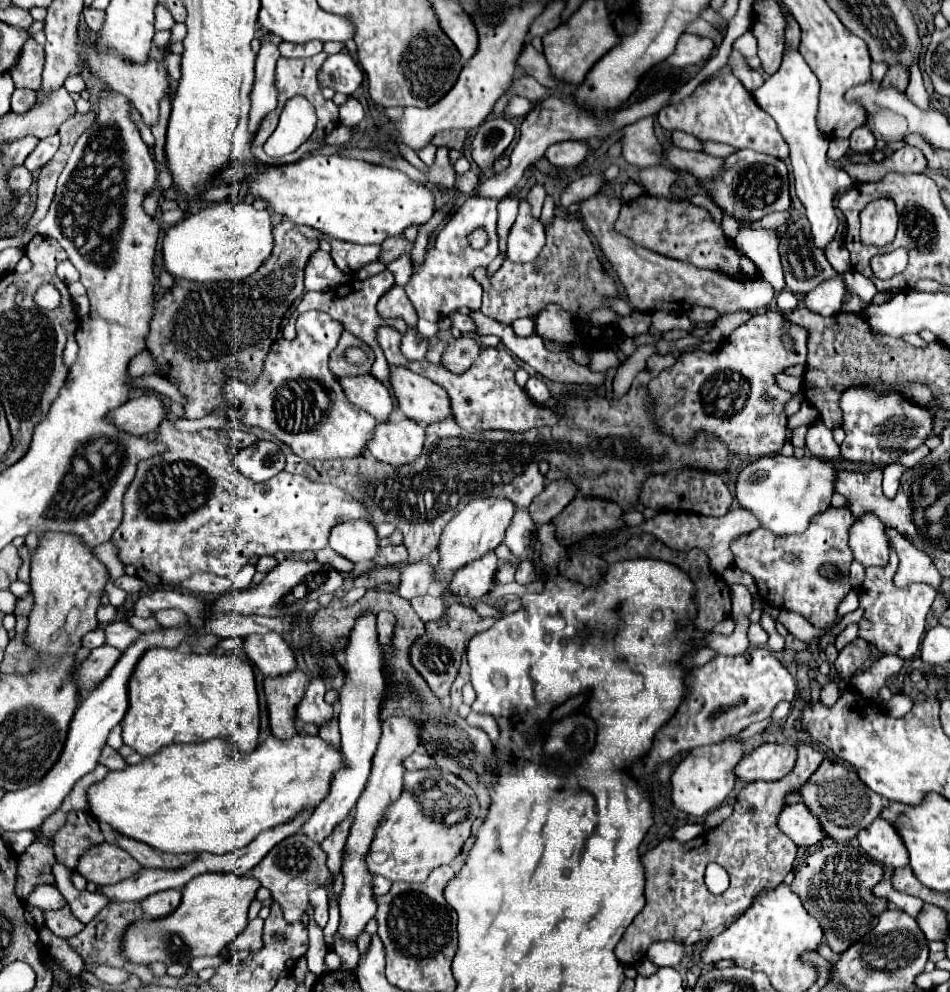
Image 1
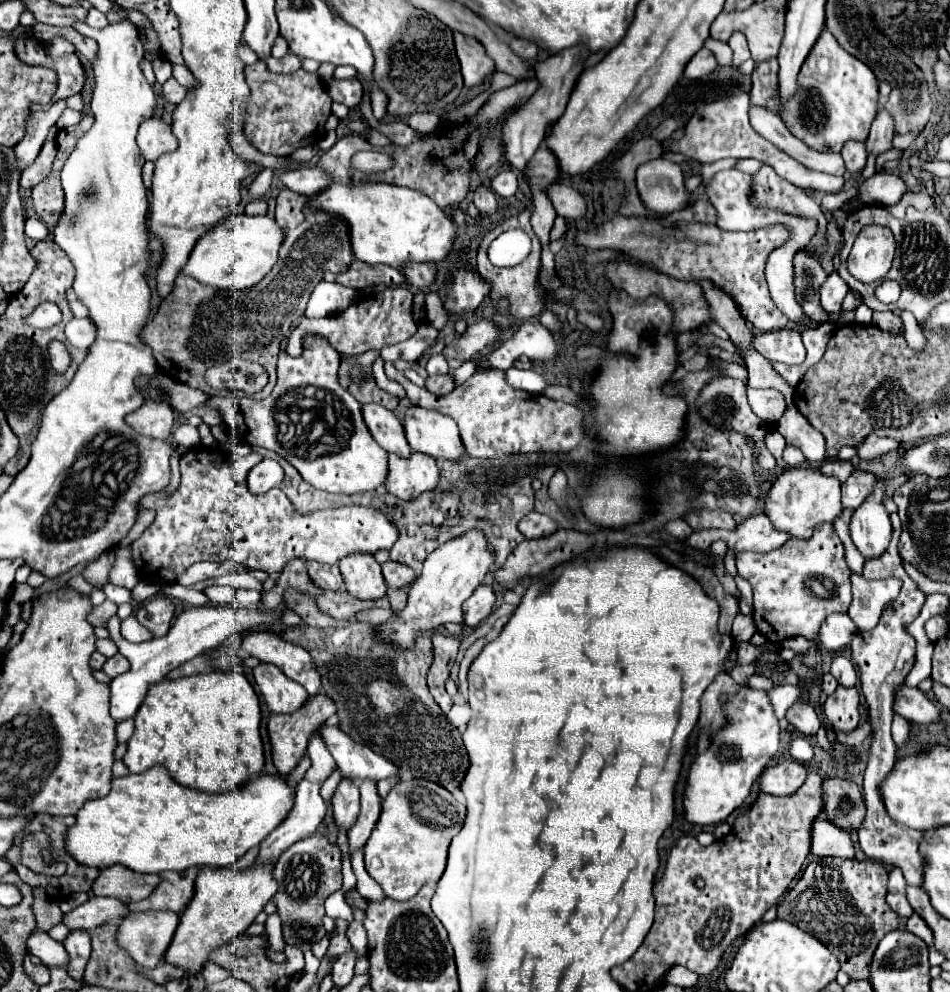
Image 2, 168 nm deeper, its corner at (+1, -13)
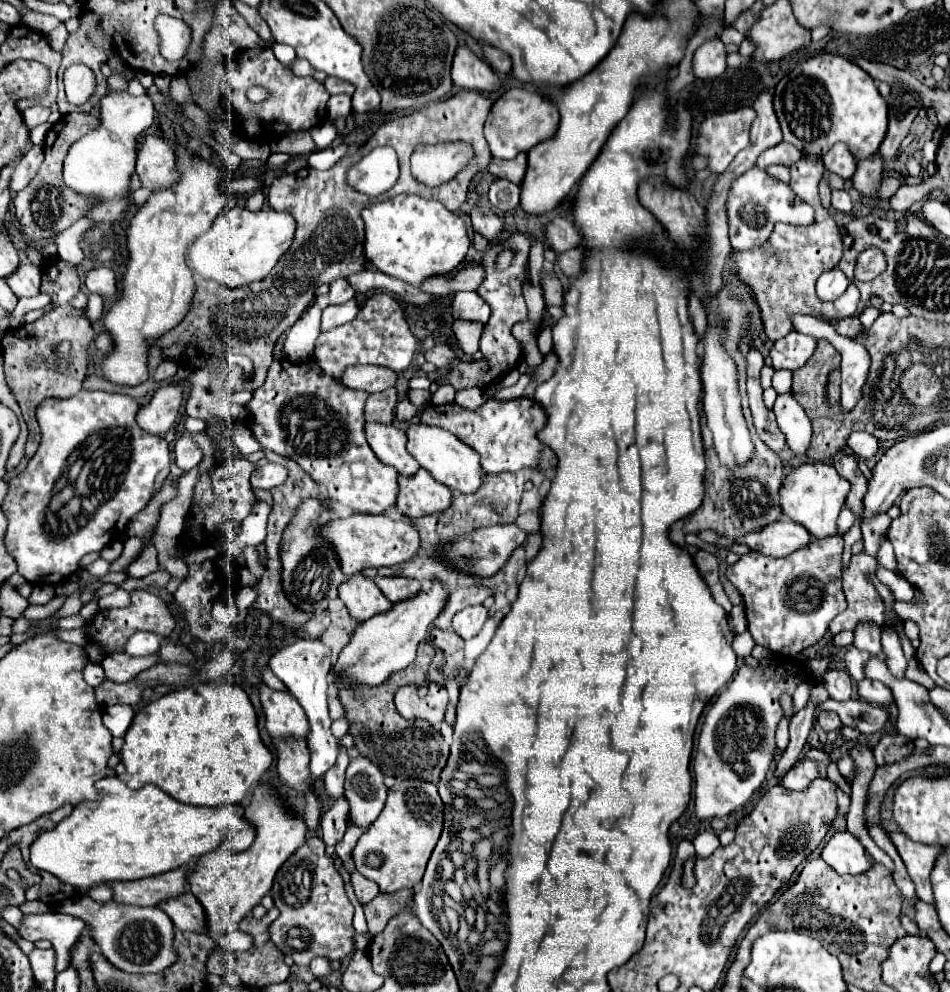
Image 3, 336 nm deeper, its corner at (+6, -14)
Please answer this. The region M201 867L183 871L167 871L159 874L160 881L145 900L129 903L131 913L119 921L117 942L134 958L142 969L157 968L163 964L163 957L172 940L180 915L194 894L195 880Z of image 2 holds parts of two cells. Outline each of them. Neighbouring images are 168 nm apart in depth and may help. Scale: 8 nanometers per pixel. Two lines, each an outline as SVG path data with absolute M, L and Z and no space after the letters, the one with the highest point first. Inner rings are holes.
M201 867L159 874L160 881L145 900L129 903L131 912L171 911L182 913L194 894L195 880Z
M140 911L131 912L119 921L117 942L134 958L142 969L157 968L163 964L163 957L172 940L180 915L171 911Z

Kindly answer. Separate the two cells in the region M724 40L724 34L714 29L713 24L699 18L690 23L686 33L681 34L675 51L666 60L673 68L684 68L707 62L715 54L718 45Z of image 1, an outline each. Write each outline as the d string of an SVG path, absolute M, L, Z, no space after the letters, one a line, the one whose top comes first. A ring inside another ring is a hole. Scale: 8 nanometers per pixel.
M702 18L696 19L696 21L690 23L688 28L686 28L686 33L711 39L713 42L716 42L716 46L720 45L724 40L724 34L719 33L717 29L714 29L713 24L708 23L707 20Z
M683 33L675 51L666 60L673 68L684 68L707 62L715 54L716 42L700 35Z

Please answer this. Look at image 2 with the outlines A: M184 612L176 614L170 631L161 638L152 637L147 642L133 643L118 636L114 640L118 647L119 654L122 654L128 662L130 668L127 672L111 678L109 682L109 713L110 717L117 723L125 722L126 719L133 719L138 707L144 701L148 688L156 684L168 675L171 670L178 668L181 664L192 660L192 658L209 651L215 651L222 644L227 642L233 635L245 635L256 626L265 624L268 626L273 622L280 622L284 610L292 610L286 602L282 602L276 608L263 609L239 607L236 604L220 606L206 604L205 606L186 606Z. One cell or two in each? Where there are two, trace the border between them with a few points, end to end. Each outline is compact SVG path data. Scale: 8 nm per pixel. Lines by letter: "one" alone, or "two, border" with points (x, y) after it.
A: one

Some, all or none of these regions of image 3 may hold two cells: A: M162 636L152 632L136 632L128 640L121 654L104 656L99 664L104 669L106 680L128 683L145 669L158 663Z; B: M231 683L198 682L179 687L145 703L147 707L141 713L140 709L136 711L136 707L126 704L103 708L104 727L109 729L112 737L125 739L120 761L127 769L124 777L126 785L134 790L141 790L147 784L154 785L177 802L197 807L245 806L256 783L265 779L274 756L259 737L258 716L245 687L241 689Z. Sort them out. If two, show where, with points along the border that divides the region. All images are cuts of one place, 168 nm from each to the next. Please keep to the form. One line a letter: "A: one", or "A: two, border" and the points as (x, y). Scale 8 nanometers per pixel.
A: two, border (123, 651), (134, 655), (157, 654)
B: two, border (136, 711), (130, 724), (124, 737)

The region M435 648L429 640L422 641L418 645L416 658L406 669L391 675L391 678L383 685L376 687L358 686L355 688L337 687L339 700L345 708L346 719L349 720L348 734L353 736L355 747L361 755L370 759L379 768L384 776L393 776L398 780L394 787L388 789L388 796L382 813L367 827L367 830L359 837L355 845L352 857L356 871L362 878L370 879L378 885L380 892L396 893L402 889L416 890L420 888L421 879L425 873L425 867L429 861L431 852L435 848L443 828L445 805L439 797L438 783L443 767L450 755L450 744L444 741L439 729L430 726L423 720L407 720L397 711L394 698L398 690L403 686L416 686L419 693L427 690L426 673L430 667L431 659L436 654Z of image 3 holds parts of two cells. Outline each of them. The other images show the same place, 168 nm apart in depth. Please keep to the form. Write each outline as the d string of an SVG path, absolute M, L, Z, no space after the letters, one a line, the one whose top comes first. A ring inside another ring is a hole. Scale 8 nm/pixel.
M429 640L418 645L416 658L406 669L391 675L383 685L376 687L358 686L355 688L337 687L339 700L345 708L349 720L348 734L353 736L355 747L361 755L370 759L384 776L393 776L397 780L417 779L438 784L443 767L450 755L450 744L444 741L439 729L423 720L407 720L397 711L394 698L403 686L416 686L419 693L427 690L426 673L431 659L436 654Z
M417 779L398 780L388 789L382 813L367 827L353 849L356 871L377 884L380 892L420 888L426 864L445 828L444 807L438 784Z

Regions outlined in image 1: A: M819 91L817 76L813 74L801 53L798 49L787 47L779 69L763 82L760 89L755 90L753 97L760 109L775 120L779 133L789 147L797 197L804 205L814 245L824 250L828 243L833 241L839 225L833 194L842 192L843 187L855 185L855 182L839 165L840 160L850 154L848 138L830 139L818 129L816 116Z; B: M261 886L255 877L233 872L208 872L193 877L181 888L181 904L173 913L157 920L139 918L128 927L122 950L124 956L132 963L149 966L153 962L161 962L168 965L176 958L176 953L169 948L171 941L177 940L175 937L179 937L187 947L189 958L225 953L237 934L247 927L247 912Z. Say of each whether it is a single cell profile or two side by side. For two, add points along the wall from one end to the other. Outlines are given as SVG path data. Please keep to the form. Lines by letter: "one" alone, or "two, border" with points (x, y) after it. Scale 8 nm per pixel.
A: two, border (830, 139), (827, 146), (827, 157), (831, 161), (838, 163)
B: one

